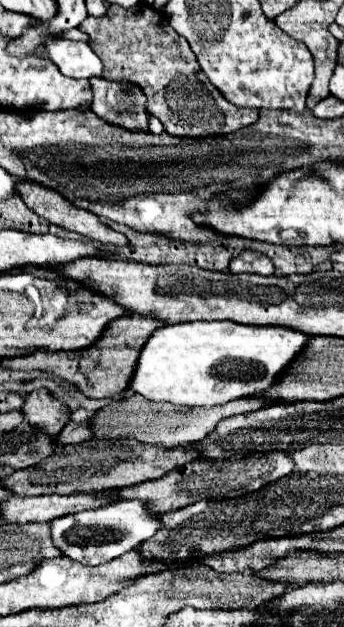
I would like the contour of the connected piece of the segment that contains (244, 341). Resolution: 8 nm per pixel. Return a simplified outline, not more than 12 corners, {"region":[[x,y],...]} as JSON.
{"region":[[161,326],[129,390],[205,408],[267,390],[307,334]]}

